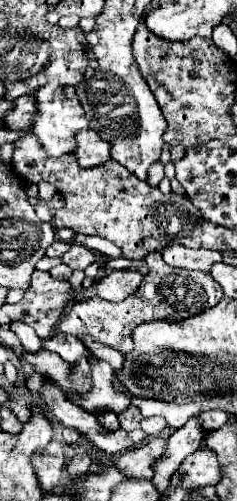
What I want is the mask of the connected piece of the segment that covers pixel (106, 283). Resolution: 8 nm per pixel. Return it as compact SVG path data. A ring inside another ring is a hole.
M113 271L95 283L97 295L105 301L123 301L139 289L143 275L139 271Z

